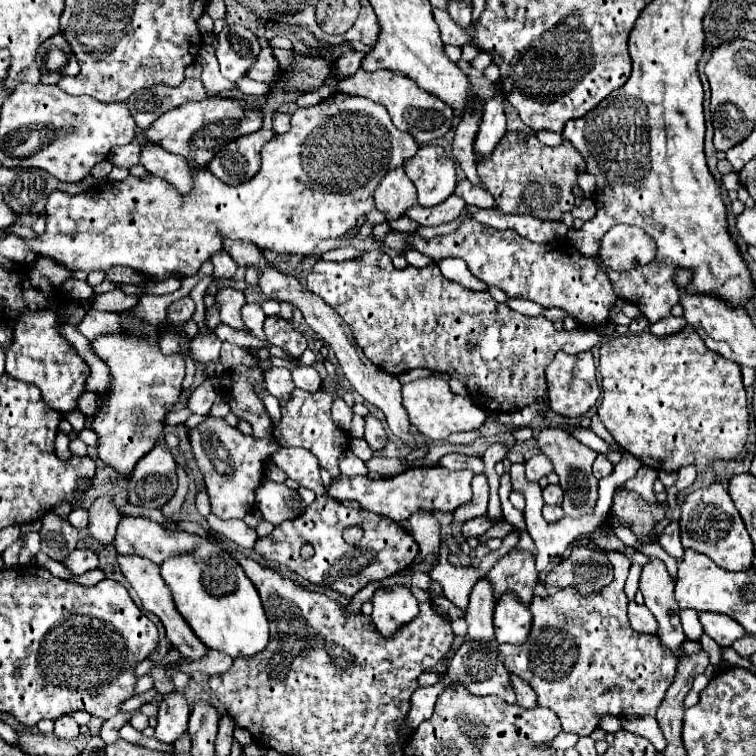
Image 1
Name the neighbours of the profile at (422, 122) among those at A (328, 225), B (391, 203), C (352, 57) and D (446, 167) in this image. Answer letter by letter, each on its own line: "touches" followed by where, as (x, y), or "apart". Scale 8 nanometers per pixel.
A: touches (386, 110)
B: apart
C: touches (348, 77)
D: touches (429, 143)

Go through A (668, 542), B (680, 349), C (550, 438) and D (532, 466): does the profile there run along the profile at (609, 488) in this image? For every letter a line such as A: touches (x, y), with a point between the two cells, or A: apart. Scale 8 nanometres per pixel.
A: apart
B: touches (634, 456)
C: touches (593, 506)
D: touches (525, 478)

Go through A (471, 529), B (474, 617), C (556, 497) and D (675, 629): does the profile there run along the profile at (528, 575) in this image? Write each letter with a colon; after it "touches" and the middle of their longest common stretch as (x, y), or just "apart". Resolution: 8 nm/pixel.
A: apart
B: touches (491, 587)
C: apart
D: apart

